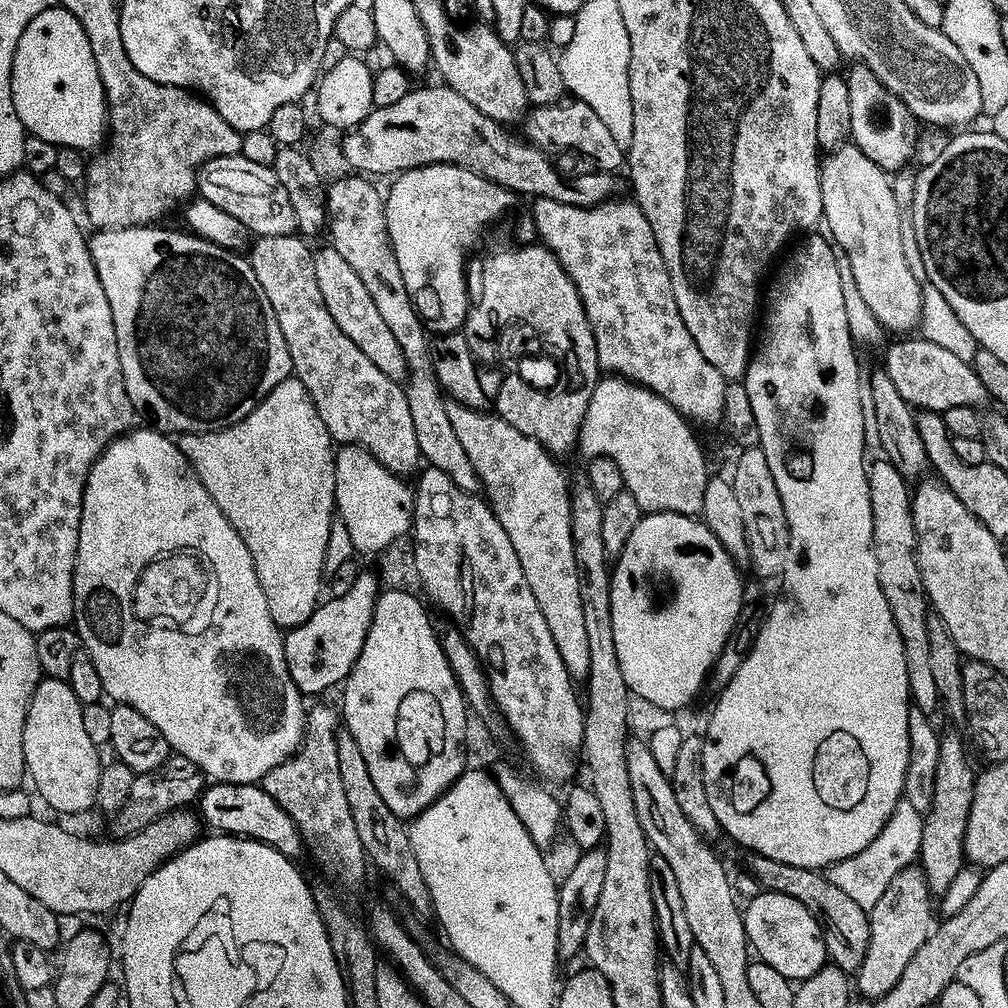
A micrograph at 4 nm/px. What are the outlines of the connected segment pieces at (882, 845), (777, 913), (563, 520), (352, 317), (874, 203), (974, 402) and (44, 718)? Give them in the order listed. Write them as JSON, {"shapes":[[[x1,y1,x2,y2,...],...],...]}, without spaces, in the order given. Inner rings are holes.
{"shapes":[[[901,799,890,814,886,826,878,830,874,842,870,842,866,850,858,850,858,854,850,858,842,858,838,863,831,865,826,872,828,880,834,882,834,886,844,891,853,902,858,902,858,906,871,910,878,902,878,898,882,898,886,886,890,886,894,874,917,863,922,846,923,825,923,815,918,810,914,810,910,802]],[[761,890,753,900,747,901,742,915,751,951,759,959,774,966,778,974,793,982,799,982,810,978,819,968,824,967,826,953,820,923,810,914,810,910,806,910,806,906,794,902,794,898]],[[452,402,448,404,448,413,454,426,454,434,458,434,462,450,466,450,466,458,470,458,483,491,488,491,487,503,498,518,502,530,506,530,514,546,514,554,518,554,526,582,538,602,538,610,542,610,542,618,546,618,546,626,550,626,550,634,554,634,554,646,558,646,558,654,562,654,566,670,572,675,573,681,587,681,590,670,590,646,582,618,582,594,578,594,578,566,572,545,572,497,569,477,564,477,564,472,556,461,559,459,553,453,545,450,534,438,523,436,521,432,514,430,514,426,510,426,491,411,467,408,464,404]],[[325,246,321,252,317,251,313,258,314,274,318,278,318,290,322,290,322,302,326,302,326,310,330,310,330,318,338,322,338,330,378,366,390,379,400,382,405,379,406,369,404,366,404,355,402,346,394,339,394,334,390,334,389,328,386,327,386,321,382,314,378,314,378,306,374,306,374,298,370,298,370,290,354,274,350,262,338,254,338,250,331,246]],[[845,142,845,143,841,144,840,147,831,149,831,151,829,151,827,153,827,155,825,155,823,157,822,163,820,165,820,189,822,190,822,206,824,207,824,215,822,217,822,220,823,220,823,223,825,225,828,223,828,229,826,229,826,232,827,232,827,235,829,237,831,237,831,239,834,241,835,247,837,249,839,249,839,251,842,253,843,259,846,259,850,262,851,269,854,272,854,279,855,279,856,283,858,284,858,291,860,292,860,294,862,294,862,299,863,299,863,301,866,302,866,306,868,306,870,308,870,310,873,311,874,318,876,318,878,323,880,323,881,326,885,330,887,330,889,333,900,332,900,333,896,333,896,334,908,334,908,333,911,333,911,332,908,332,908,331,910,331,911,328,915,329,917,327,917,325,919,325,919,323,922,319,922,313,925,311,925,309,923,310,923,308,924,308,924,296,923,296,922,293,920,293,919,282,916,281,917,269,914,267,914,264,913,264,914,269,912,269,912,264,911,264,910,261,908,261,908,252,907,252,906,249,904,249,904,236,905,236,905,240,906,240,906,228,905,228,905,225,904,225,904,228,903,228,902,225,900,225,900,204,899,204,898,201,896,201,896,192,895,192,894,189,892,189,892,184,888,180,891,180,889,173,885,172,884,169,878,167,874,162,870,162,870,158,866,158,866,154,862,154,862,150,860,148,856,147,855,144,853,144,851,142]],[[900,338,897,344,889,343,888,357,882,364,883,371,888,373,890,382,894,382,898,394,915,409,926,412,944,413,954,406,980,406,983,400,989,399,988,391,982,386,975,367,969,361,950,354,950,350,938,346,923,338]],[[41,679,30,698,22,730,24,767,30,784,56,812,84,812,95,805,102,771,101,749,90,742,81,716,82,705,67,680]]]}

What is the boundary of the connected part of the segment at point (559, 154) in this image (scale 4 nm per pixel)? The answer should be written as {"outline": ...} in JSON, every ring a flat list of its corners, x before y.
{"outline":[[564,98,555,104,533,107,527,113,523,124,525,132,523,135,528,143,540,148,549,158,554,158,556,167,561,170,581,176,591,172,616,174,619,173,619,168,621,171,625,167,625,149,620,148,618,142,614,142,614,134,606,130,602,118,598,118,598,114,594,114,594,110,586,106,586,102,575,98]]}

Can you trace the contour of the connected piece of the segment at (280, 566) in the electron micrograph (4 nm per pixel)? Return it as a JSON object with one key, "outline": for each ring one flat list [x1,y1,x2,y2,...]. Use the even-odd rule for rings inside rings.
{"outline":[[295,378,283,380,245,420,215,432,181,435,178,443,180,453,188,459,210,498,214,498,218,510,226,514,230,526,246,542,258,582,262,582,262,594,266,594,266,606,270,606,270,618,282,630,304,624,321,599,320,579,326,576,327,542,336,512,334,441,316,413,316,404,306,386]]}

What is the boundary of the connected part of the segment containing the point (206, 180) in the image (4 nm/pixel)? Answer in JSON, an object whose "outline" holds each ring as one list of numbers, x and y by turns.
{"outline":[[239,154,214,158,198,173,198,192,203,199,218,206,218,210,226,210,226,214,238,218,253,237,290,235,297,231,290,198,267,164,250,162,250,158]]}

